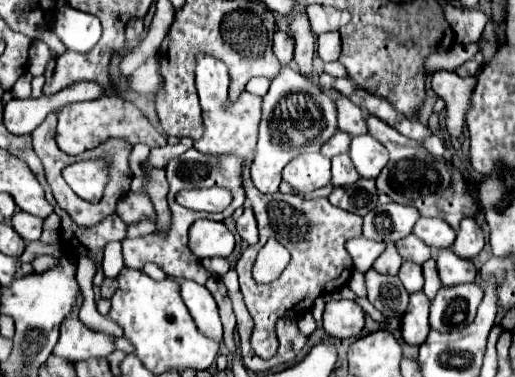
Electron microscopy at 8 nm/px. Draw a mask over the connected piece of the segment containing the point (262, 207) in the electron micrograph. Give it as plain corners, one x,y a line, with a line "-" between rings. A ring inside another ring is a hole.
249,165
243,171
243,177
247,199
253,203
255,219
259,225
259,243
249,245
243,251
235,269
239,273
241,293
245,293
245,305
255,321
251,333
251,347
261,359
271,359
277,351
277,335
275,335
277,321
283,317
303,317
307,311
311,311
313,301
317,297
337,291
351,279
353,269
351,269
351,257
345,251
345,241
361,235
363,219
355,213
331,205
327,199
307,201
297,195
283,195
283,193
265,195
251,183
-
269,237
275,237
281,245
287,247
287,251
291,253
291,261
277,281
269,285
259,285
253,279
251,269
259,249
267,243

